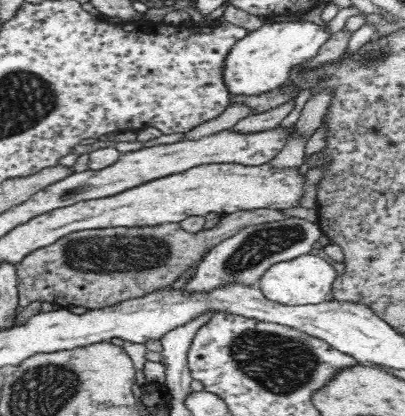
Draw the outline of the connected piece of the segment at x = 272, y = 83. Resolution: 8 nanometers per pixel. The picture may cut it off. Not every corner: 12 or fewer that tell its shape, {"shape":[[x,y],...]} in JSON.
{"shape":[[267,22],[225,57],[233,96],[281,88],[329,39],[327,23]]}

